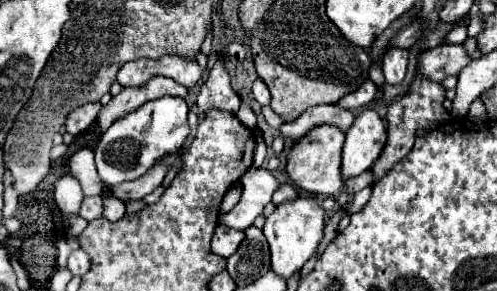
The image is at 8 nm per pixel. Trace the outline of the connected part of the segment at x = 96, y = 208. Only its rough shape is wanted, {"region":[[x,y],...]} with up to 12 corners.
{"region":[[99,195],[83,199],[81,215],[93,221],[101,217],[103,203]]}

